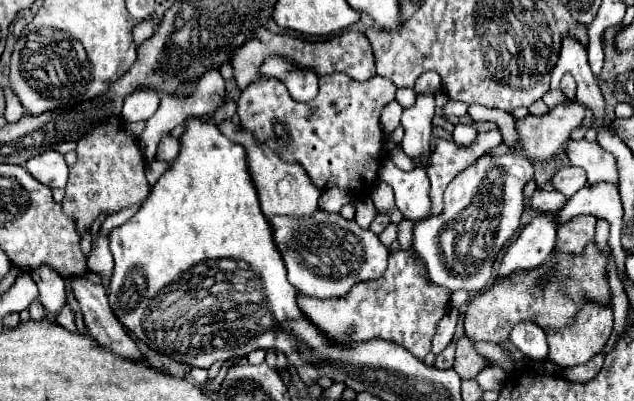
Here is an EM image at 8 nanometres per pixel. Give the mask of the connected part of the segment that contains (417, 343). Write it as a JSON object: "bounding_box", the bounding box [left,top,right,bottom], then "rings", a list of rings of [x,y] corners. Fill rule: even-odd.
{"bounding_box":[297,251,451,359],"rings":[[[415,251],[389,253],[389,265],[379,279],[361,281],[349,293],[331,299],[317,299],[297,295],[297,307],[301,313],[335,345],[355,347],[357,343],[383,337],[393,341],[415,357],[423,359],[431,351],[431,339],[439,319],[449,309],[451,291],[429,283],[429,275],[423,259]]]}

